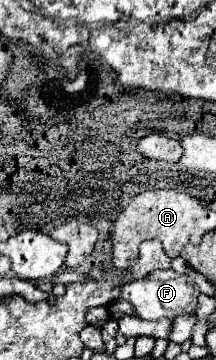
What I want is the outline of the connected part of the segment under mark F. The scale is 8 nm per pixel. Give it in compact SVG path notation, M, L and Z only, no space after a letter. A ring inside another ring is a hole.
M169 269L169 271L155 271L145 279L131 281L131 283L123 285L121 297L135 305L139 319L157 321L163 317L177 317L179 313L193 313L193 309L197 307L199 287L189 275L183 275L183 273Z

